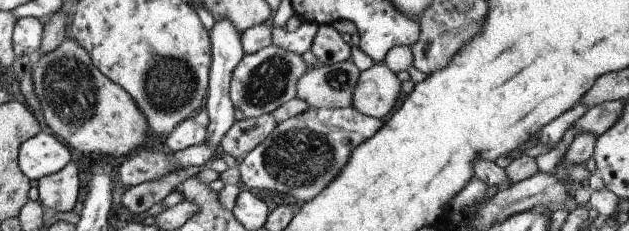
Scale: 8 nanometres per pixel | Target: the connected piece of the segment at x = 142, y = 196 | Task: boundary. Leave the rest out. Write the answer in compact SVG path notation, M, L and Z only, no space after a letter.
M211 160L206 162L204 166L188 166L187 168L177 169L170 174L166 174L166 176L162 176L162 178L158 178L158 180L132 186L122 194L121 205L132 214L142 213L152 205L161 202L186 178L194 177L204 168L210 169L210 165Z

